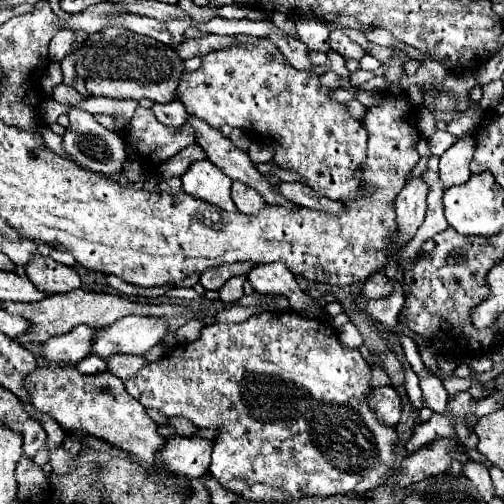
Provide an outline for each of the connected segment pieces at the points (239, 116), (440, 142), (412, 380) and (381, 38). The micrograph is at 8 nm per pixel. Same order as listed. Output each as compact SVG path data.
M262 38L256 44L232 44L228 48L206 54L196 72L182 76L178 94L186 110L208 122L212 128L228 124L246 132L252 130L260 136L278 136L270 142L274 150L274 162L280 168L300 174L304 184L308 184L316 194L330 200L344 200L356 194L360 186L360 170L364 168L366 158L368 134L364 124L348 114L346 104L330 98L332 90L320 84L318 74L300 72L288 66L282 52L276 50L276 46L268 38Z
M434 132L434 134L428 138L428 148L430 148L432 154L442 156L442 154L448 150L448 146L452 146L454 140L456 140L456 136L452 136L452 134L448 134L448 132Z
M404 364L404 374L406 374L406 392L410 396L410 402L414 408L422 410L424 408L424 398L422 398L422 390L418 386L418 376L412 372L410 364Z
M370 30L366 32L366 38L378 46L392 46L392 34L388 34L386 30Z

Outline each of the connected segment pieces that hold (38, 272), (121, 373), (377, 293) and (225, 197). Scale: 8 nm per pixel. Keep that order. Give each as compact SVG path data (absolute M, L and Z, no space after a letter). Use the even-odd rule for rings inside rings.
M36 258L36 262L26 266L28 278L44 294L66 294L80 288L80 276L74 268L54 262L52 258Z
M114 354L104 360L108 364L108 370L112 374L116 374L122 382L134 378L134 374L146 364L146 360L142 356L126 356L126 354Z
M376 274L376 276L368 278L368 282L362 284L360 292L364 298L386 298L394 292L394 284L384 274Z
M196 160L190 168L180 176L182 190L194 198L220 206L224 210L236 210L230 198L230 184L232 180L212 162Z

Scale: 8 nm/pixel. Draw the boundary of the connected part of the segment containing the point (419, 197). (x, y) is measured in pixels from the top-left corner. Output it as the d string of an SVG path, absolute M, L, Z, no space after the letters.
M422 176L406 182L404 190L396 198L396 214L398 214L398 234L400 242L408 242L418 226L424 222L426 214L426 196L430 188Z

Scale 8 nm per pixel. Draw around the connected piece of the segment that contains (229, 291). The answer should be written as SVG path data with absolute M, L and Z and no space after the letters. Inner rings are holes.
M234 276L234 278L230 278L230 280L220 288L220 300L226 302L226 304L234 304L234 302L244 294L244 290L242 290L244 282L246 282L246 276Z

